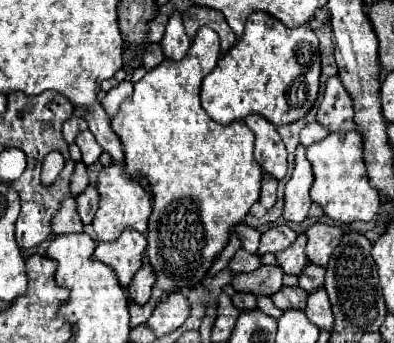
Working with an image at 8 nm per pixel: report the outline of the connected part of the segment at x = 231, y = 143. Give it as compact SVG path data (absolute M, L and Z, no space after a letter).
M202 26L188 50L188 54L182 58L182 60L170 60L166 58L162 64L158 64L156 68L152 68L136 86L134 86L134 94L132 98L120 106L118 114L112 118L112 130L118 134L118 138L122 140L124 144L124 152L126 152L126 172L128 174L144 174L152 186L152 194L154 194L154 210L152 210L152 216L150 216L150 226L148 226L148 260L156 272L156 286L154 286L154 294L148 302L150 310L154 308L154 304L162 298L162 292L170 292L170 290L178 290L182 286L196 286L208 272L212 260L220 254L220 250L224 248L224 244L228 242L228 234L230 234L230 228L236 226L238 222L244 220L244 216L248 214L250 206L260 198L260 180L262 180L262 168L258 166L258 162L254 160L254 154L252 154L252 148L254 148L254 132L244 124L244 122L232 122L230 126L222 126L214 120L210 120L206 116L206 112L202 110L200 106L200 84L204 80L204 76L208 72L212 72L212 68L216 66L220 58L220 42L218 42L218 34L214 34L214 30L210 30L208 26Z

